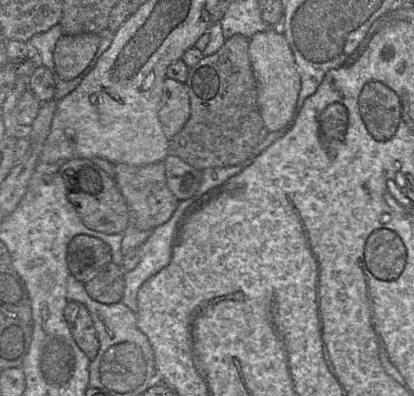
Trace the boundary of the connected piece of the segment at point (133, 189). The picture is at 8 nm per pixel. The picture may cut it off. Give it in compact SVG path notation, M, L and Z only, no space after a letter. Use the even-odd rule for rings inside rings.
M163 162L146 166L120 163L114 165L114 171L114 181L130 211L130 223L139 230L151 231L171 219L179 201L167 186L166 168Z

